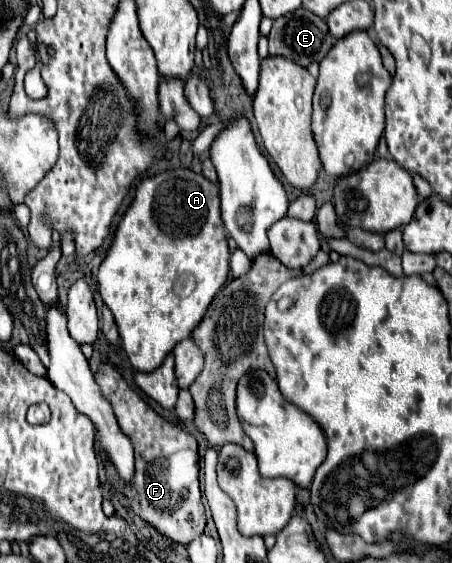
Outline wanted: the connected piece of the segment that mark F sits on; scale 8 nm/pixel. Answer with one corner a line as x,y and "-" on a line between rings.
102,364
96,372
96,384
100,386
104,398
110,402
116,420
120,424
120,430
132,440
134,452
136,452
136,480
130,488
122,484
114,484
114,488
122,488
122,494
132,500
134,514
138,514
146,524
154,526
162,536
188,544
196,534
200,534
206,526
206,508
202,502
202,492
200,492
200,482
198,482
198,444
194,436
188,432
174,428
170,422
166,422
160,414
156,414
122,378
122,374
112,366
112,364

